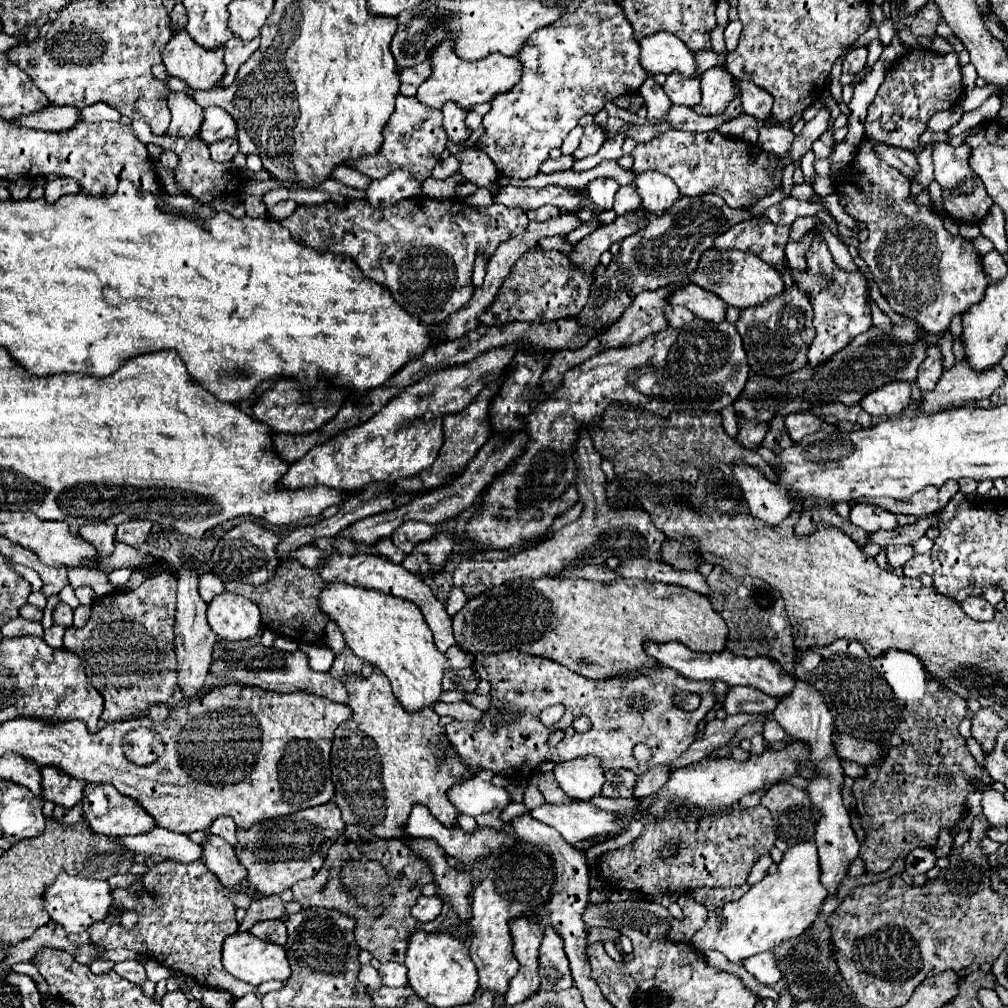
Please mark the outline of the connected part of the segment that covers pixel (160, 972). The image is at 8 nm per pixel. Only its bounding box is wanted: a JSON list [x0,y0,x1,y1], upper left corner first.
[145,959,170,983]

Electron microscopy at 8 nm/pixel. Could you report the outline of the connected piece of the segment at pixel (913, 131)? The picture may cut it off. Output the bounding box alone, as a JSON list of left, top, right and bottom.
[866,50,964,154]

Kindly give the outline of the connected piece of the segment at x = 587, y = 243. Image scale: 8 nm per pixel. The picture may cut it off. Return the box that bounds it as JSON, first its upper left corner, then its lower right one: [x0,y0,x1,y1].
[570,214,648,272]

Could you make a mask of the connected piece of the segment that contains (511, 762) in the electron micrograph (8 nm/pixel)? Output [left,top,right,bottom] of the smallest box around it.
[446,650,716,780]

